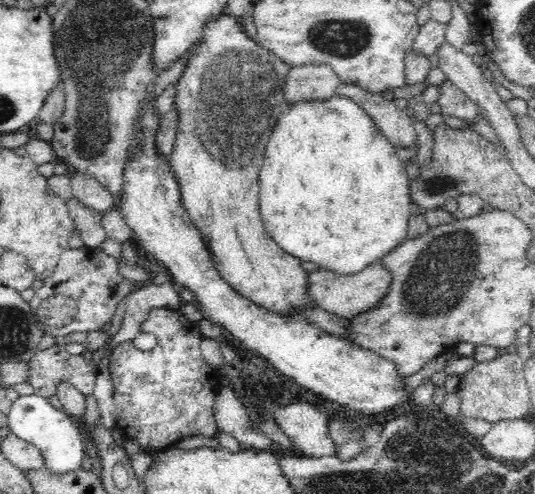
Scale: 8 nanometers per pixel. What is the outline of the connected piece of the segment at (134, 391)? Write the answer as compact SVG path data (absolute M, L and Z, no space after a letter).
M154 307L141 322L143 333L154 334L157 344L150 351L137 349L132 341L118 344L109 359L109 371L113 383L113 404L117 411L116 425L127 439L136 439L144 450L154 452L177 445L181 439L192 435L215 436L214 400L222 388L219 377L222 376L203 358L199 345L203 336L198 322L187 320L180 311L165 307Z

